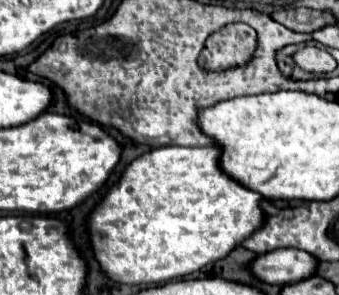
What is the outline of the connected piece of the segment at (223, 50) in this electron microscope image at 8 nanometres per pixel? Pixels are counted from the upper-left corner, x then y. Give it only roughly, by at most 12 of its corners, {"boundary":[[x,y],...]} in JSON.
{"boundary":[[228,24],[198,58],[204,70],[244,66],[256,50],[256,30]]}

